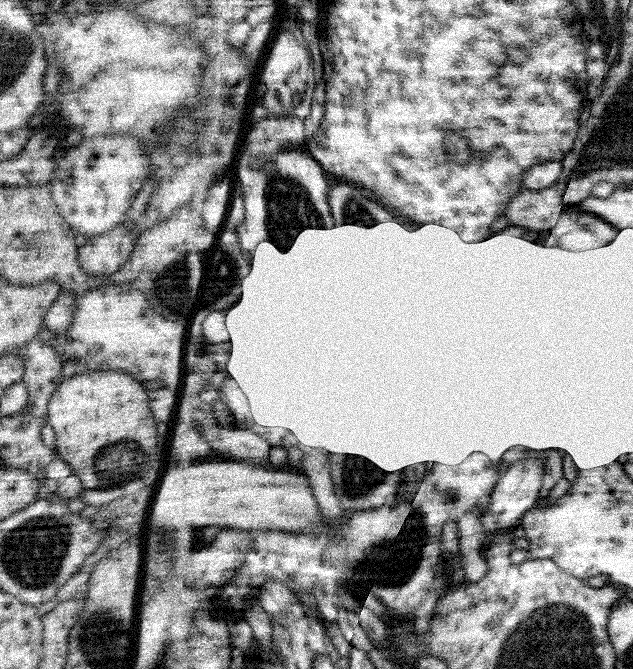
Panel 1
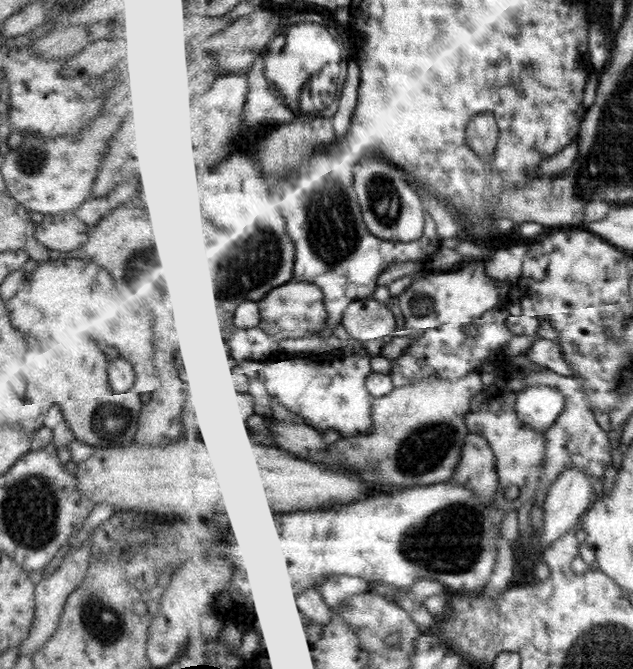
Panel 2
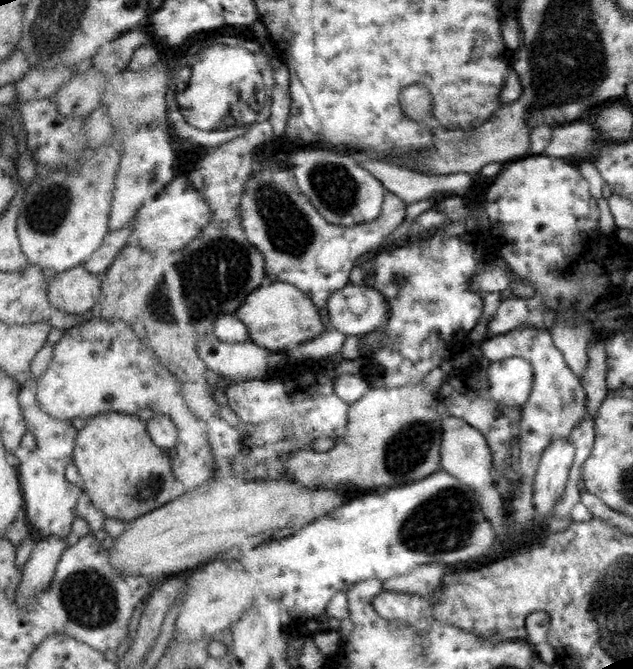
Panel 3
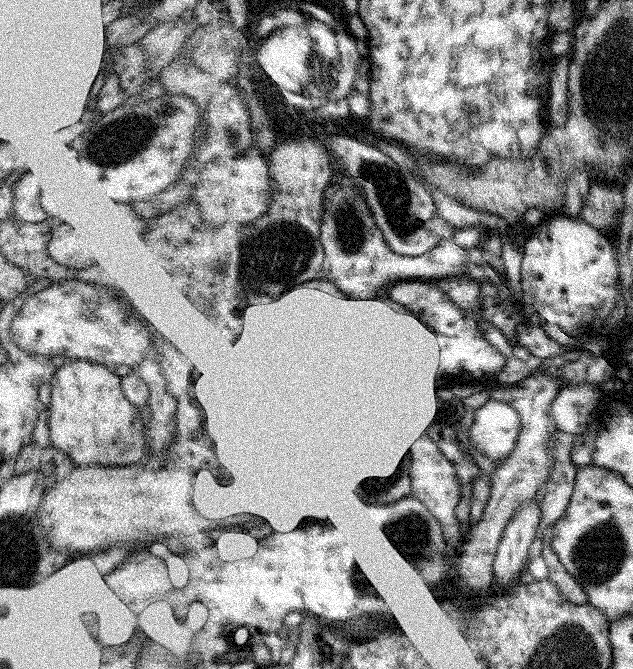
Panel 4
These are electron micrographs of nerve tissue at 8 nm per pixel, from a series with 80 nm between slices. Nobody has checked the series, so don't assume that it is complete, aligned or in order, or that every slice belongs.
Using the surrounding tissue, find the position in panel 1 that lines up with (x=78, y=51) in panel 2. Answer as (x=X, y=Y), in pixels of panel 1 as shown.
(x=174, y=25)

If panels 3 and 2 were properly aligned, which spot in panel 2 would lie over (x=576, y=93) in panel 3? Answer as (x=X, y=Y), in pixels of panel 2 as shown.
(x=632, y=174)

